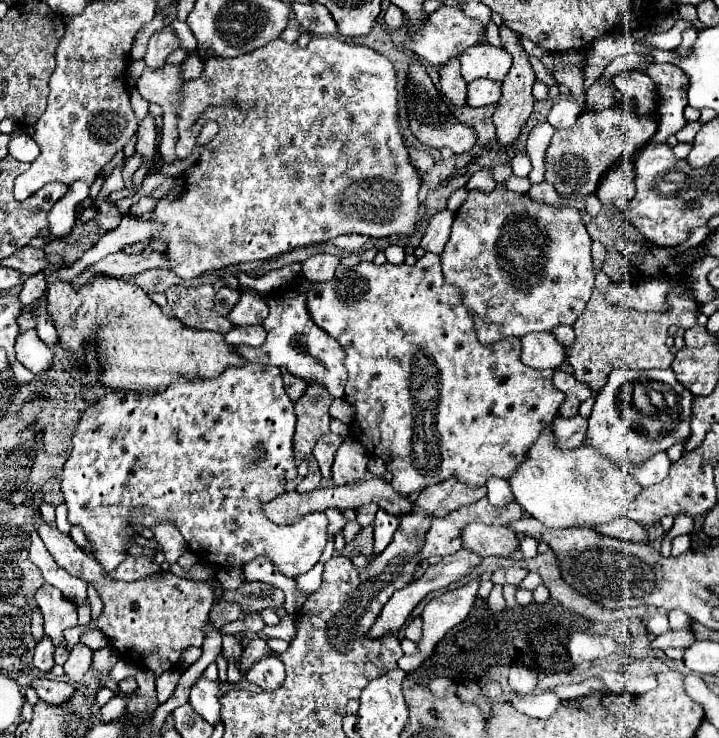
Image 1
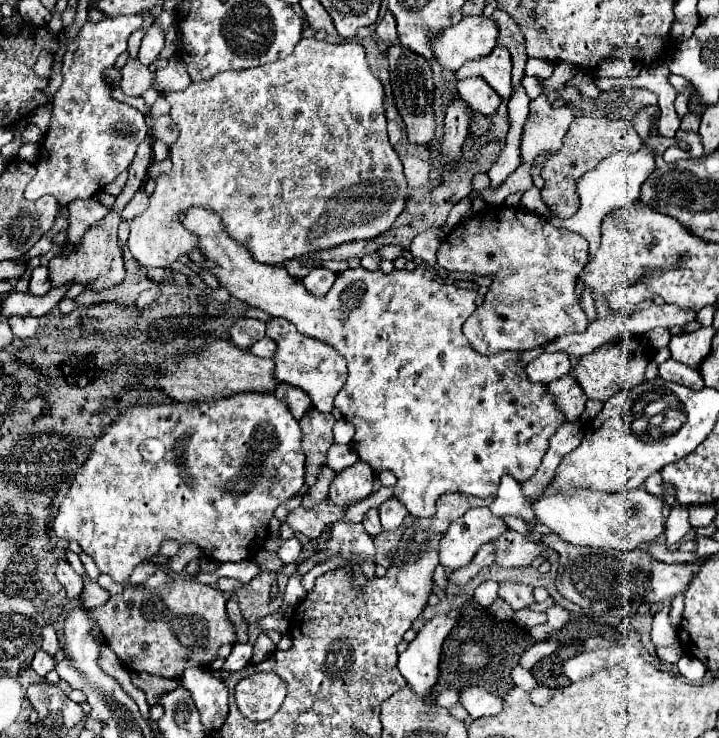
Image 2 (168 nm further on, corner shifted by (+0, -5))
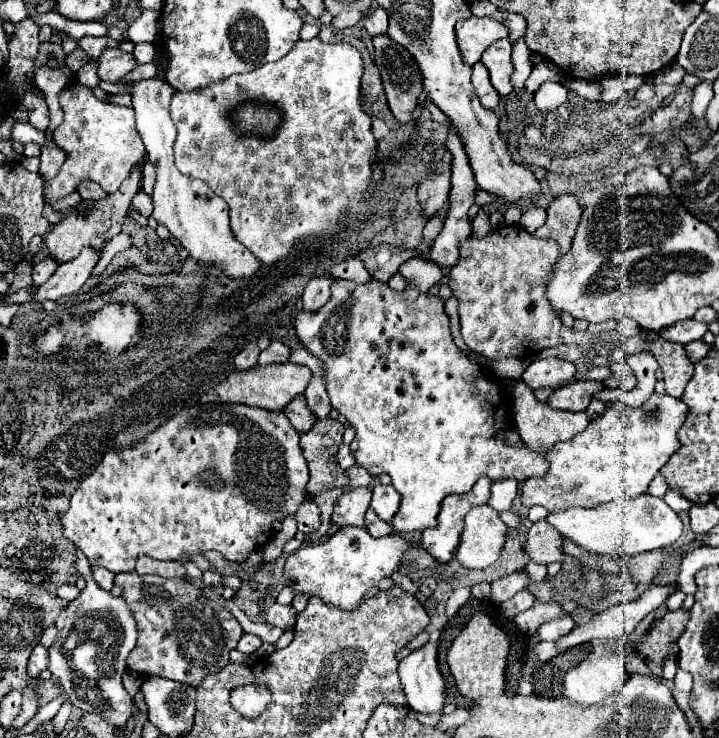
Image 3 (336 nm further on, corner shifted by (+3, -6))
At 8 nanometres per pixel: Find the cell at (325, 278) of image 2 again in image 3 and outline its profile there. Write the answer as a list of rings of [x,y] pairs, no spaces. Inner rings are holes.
[[[326,277],[312,279],[302,295],[304,311],[318,311],[330,299],[330,285],[332,281],[328,281]]]

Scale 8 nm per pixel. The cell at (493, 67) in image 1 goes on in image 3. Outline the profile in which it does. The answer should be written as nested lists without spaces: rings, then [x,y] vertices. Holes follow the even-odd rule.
[[[500,39],[496,43],[492,43],[484,53],[482,53],[482,63],[488,67],[490,71],[490,79],[494,89],[498,91],[498,95],[506,97],[512,91],[510,79],[512,79],[512,59],[510,59],[510,39]]]

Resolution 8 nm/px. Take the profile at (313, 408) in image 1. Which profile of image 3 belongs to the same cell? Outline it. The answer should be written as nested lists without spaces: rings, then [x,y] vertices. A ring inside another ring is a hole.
[[[318,419],[308,433],[300,435],[300,445],[310,467],[308,495],[312,497],[332,489],[346,487],[348,475],[336,463],[336,453],[342,443],[344,425],[334,419]]]

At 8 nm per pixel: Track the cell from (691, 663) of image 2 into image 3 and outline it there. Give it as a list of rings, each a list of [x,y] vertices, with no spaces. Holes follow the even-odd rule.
[[[678,669],[676,679],[674,679],[674,685],[676,685],[678,691],[690,691],[692,689],[692,677],[690,677],[690,673]]]

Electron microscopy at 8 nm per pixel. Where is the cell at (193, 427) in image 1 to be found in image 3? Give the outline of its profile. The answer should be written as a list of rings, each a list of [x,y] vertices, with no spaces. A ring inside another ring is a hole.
[[[208,403],[208,405],[194,405],[190,409],[180,411],[176,417],[168,419],[160,429],[146,435],[142,441],[138,441],[132,447],[118,449],[112,453],[106,453],[106,457],[100,461],[96,471],[86,477],[86,481],[80,483],[76,493],[72,495],[70,509],[62,515],[62,527],[64,535],[84,551],[90,565],[104,567],[112,573],[132,571],[136,565],[138,555],[150,555],[154,559],[180,559],[186,553],[202,553],[202,551],[218,551],[228,561],[246,561],[252,551],[258,551],[264,547],[270,537],[274,535],[272,523],[276,519],[286,519],[288,515],[296,515],[300,503],[306,499],[306,483],[308,483],[308,465],[304,463],[304,455],[300,449],[300,435],[290,425],[288,417],[282,411],[266,411],[266,409],[254,409],[248,405],[236,405],[236,403]]]

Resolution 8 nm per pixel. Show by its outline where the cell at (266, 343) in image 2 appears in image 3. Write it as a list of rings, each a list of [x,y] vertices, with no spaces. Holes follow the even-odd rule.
[[[272,341],[268,349],[264,349],[258,357],[260,365],[272,365],[272,363],[288,363],[290,357],[290,347],[280,341]]]

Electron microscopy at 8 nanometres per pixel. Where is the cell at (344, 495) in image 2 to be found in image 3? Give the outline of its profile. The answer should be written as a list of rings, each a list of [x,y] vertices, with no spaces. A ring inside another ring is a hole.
[[[358,487],[344,493],[334,507],[332,521],[340,527],[366,527],[364,513],[370,507],[370,495],[372,491],[368,487]]]

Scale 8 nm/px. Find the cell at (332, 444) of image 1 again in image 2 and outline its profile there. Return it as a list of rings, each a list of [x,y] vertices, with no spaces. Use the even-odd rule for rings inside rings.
[[[333,444],[327,452],[327,468],[339,472],[351,464],[355,464],[359,458],[357,458],[357,452],[353,450],[353,446],[341,446],[341,444]]]

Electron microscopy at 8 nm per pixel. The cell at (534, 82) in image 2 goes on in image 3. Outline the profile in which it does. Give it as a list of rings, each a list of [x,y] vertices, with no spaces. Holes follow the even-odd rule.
[[[542,59],[540,63],[536,63],[532,67],[530,77],[526,79],[526,91],[536,93],[544,81],[560,81],[560,69],[556,65],[552,65],[552,61],[548,61],[548,59]]]

